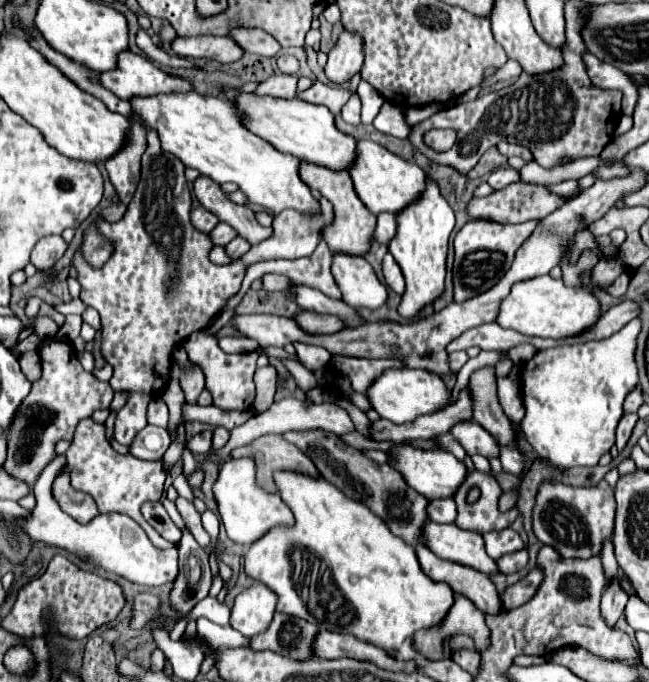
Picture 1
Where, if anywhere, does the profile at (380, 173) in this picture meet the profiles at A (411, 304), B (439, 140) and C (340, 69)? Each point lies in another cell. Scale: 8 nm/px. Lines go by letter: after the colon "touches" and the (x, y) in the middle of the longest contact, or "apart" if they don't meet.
A: touches (417, 199)
B: apart
C: apart

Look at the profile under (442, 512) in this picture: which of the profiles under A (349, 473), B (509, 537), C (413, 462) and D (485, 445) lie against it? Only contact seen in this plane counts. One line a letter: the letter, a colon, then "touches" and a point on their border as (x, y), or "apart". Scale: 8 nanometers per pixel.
A: touches (427, 511)
B: apart
C: touches (440, 498)
D: apart

